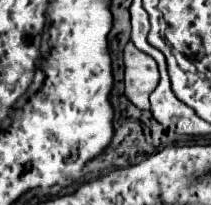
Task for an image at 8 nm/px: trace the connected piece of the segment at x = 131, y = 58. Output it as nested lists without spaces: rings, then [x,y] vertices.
[[[127,42],[123,52],[125,62],[125,96],[141,110],[149,110],[149,94],[157,88],[157,62]]]

